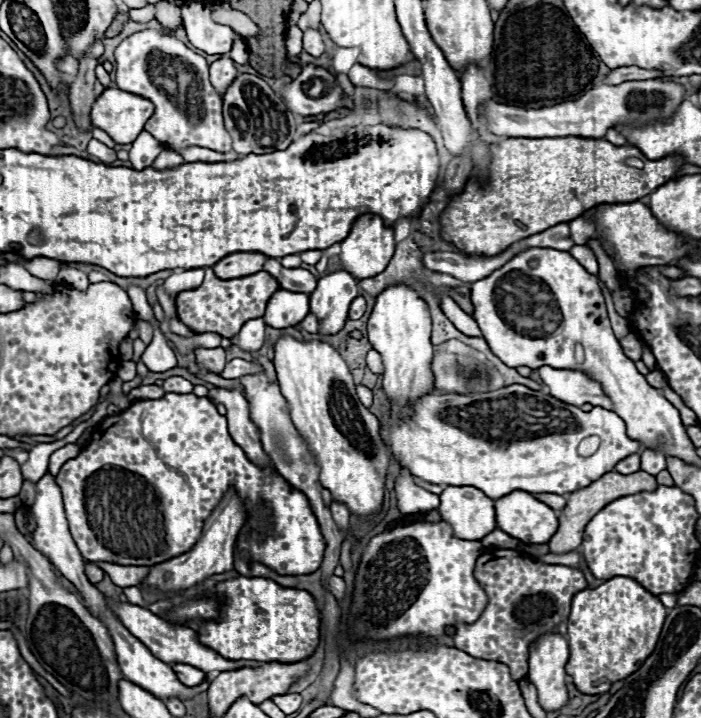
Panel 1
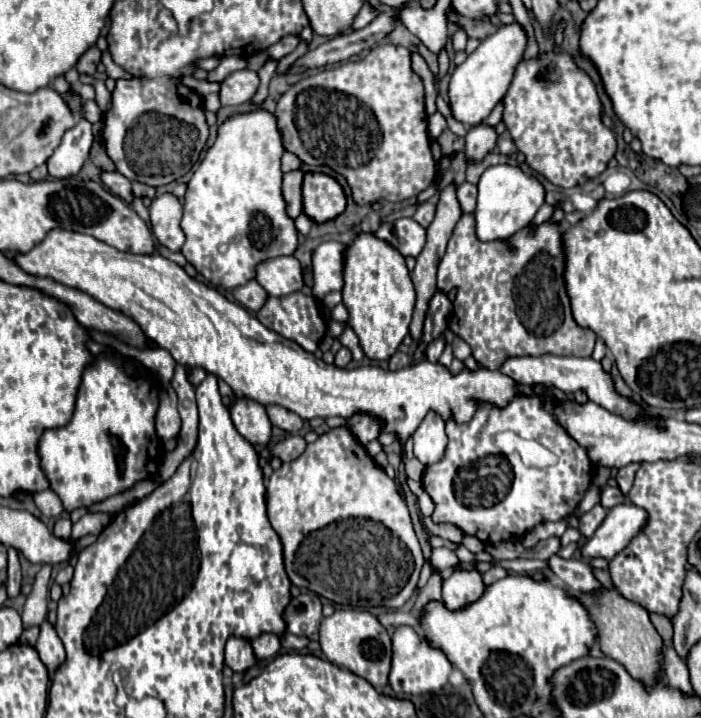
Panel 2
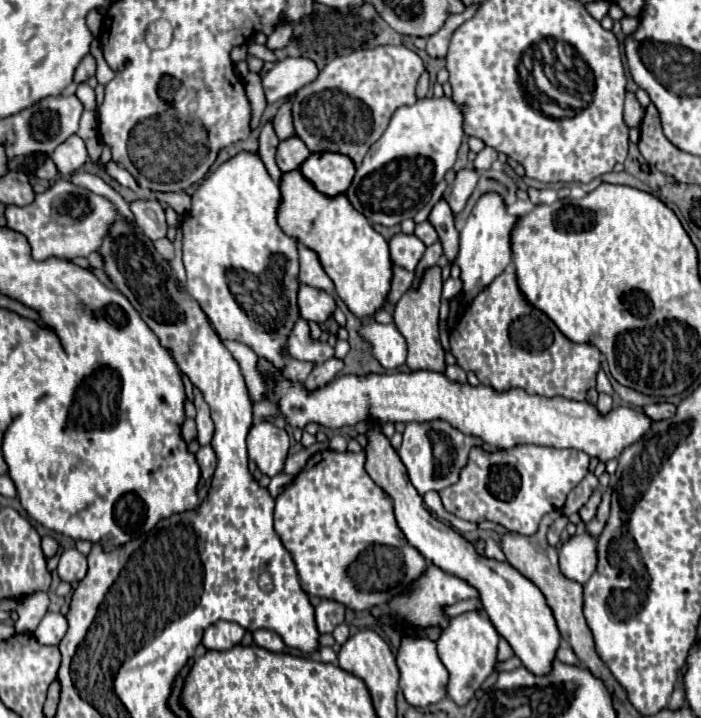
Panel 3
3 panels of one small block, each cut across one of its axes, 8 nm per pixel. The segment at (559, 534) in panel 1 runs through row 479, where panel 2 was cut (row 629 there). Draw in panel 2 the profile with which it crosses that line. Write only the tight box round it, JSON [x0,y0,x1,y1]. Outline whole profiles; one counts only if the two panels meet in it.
[578,590,662,686]

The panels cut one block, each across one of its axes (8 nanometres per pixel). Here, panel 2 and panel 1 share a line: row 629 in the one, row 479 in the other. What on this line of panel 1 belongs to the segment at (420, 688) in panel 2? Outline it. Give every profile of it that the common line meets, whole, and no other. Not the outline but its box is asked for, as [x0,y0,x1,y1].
[396,470,440,514]

